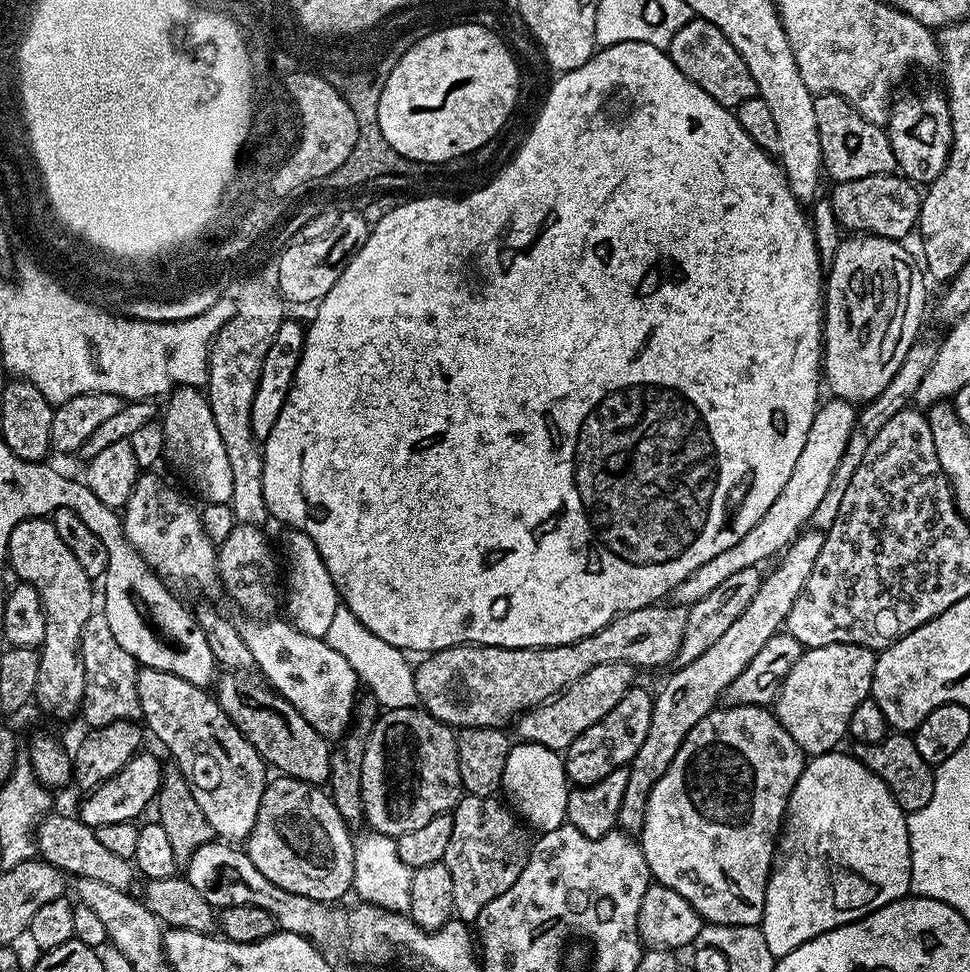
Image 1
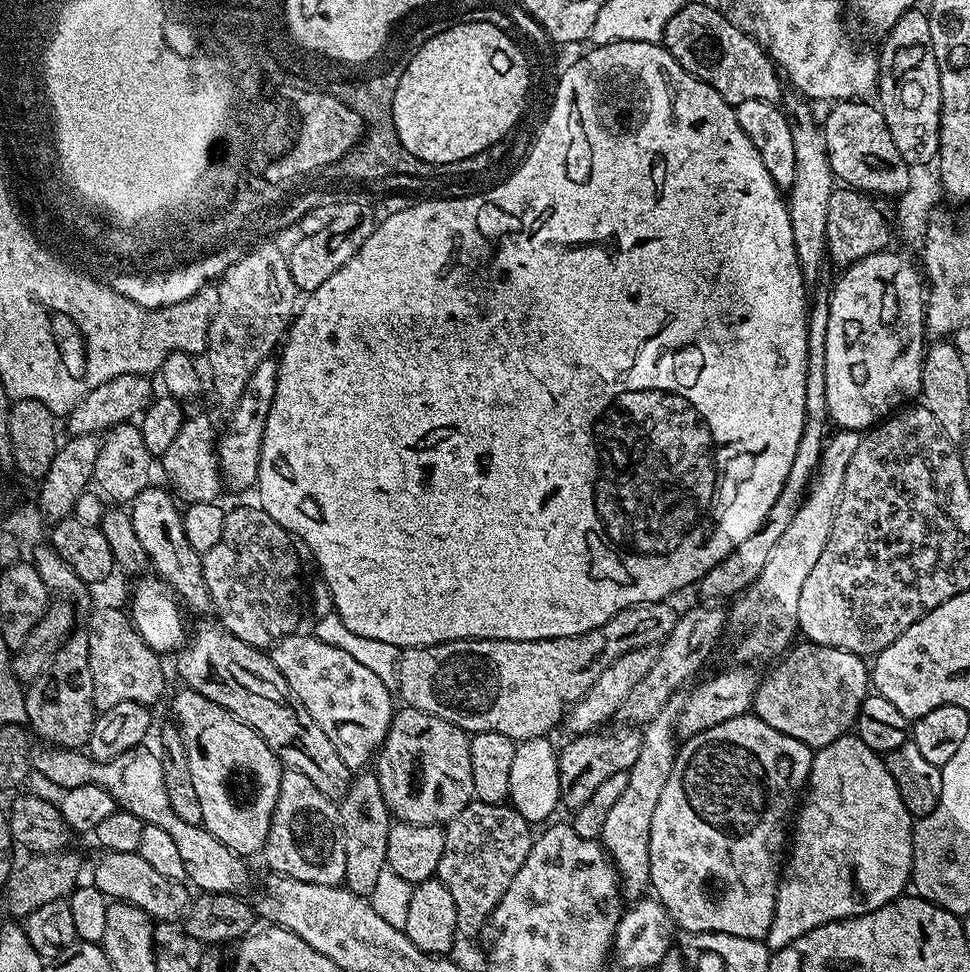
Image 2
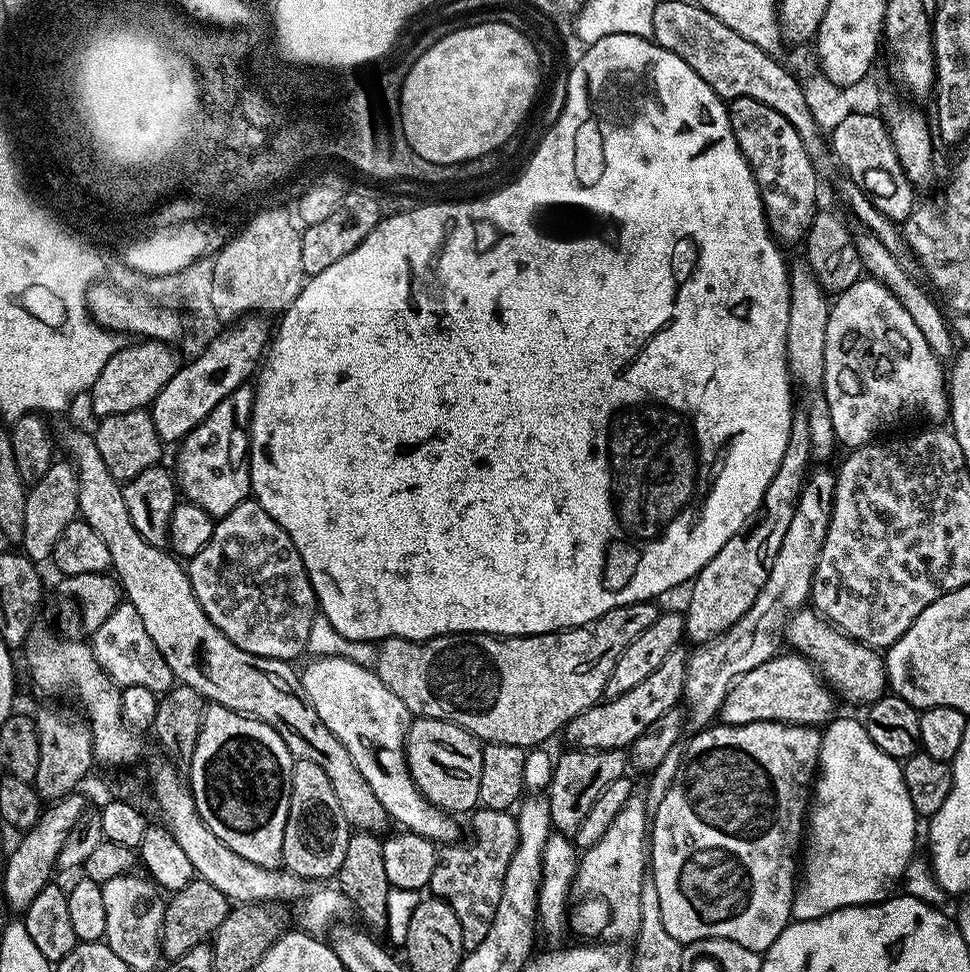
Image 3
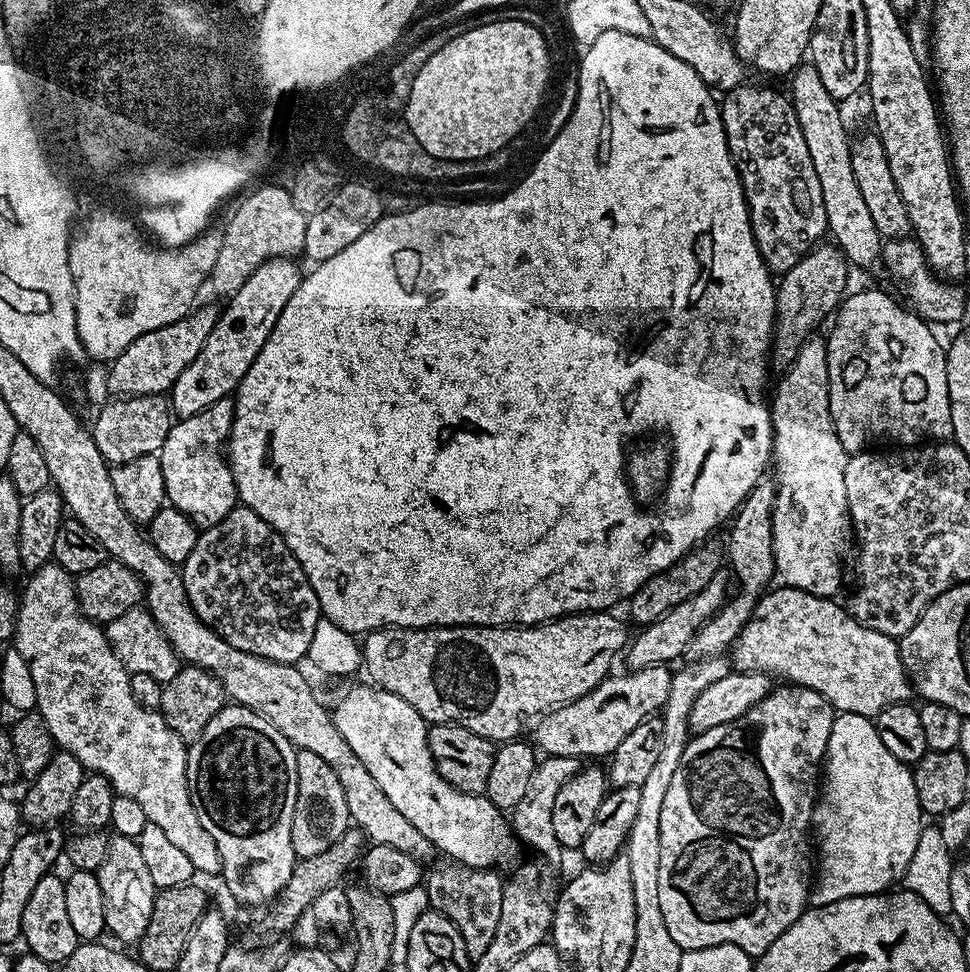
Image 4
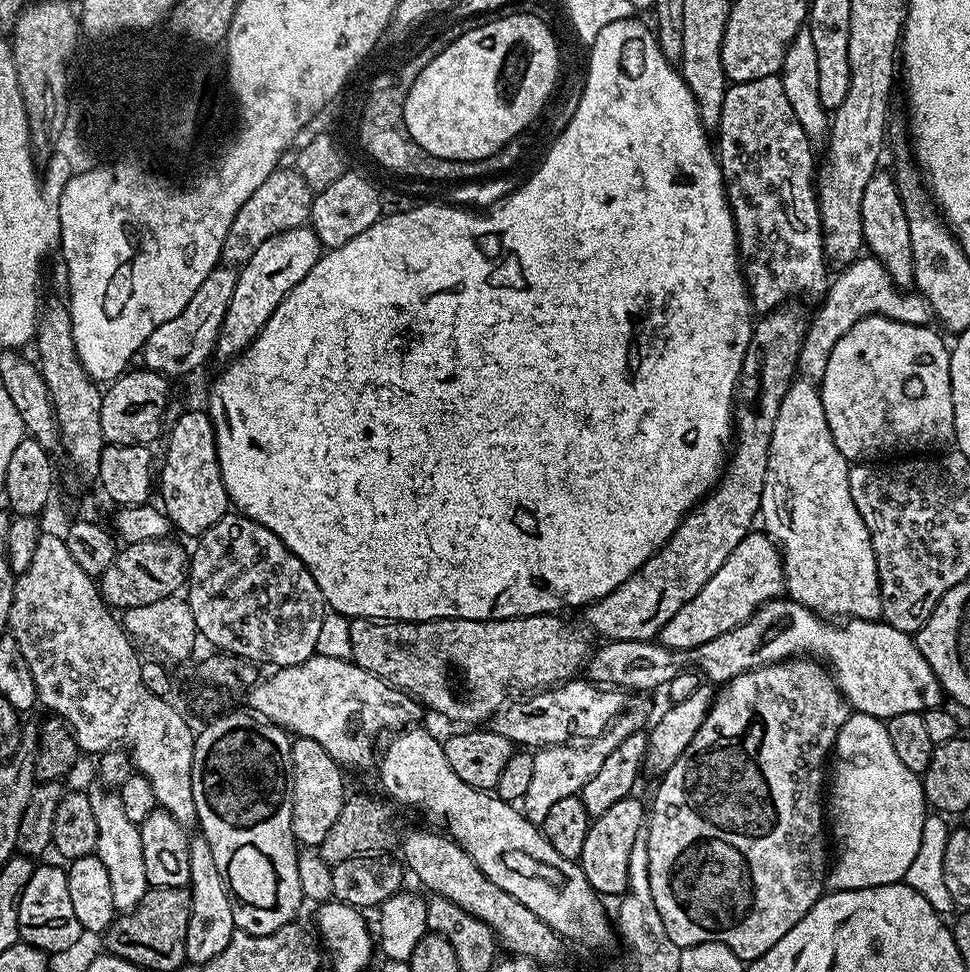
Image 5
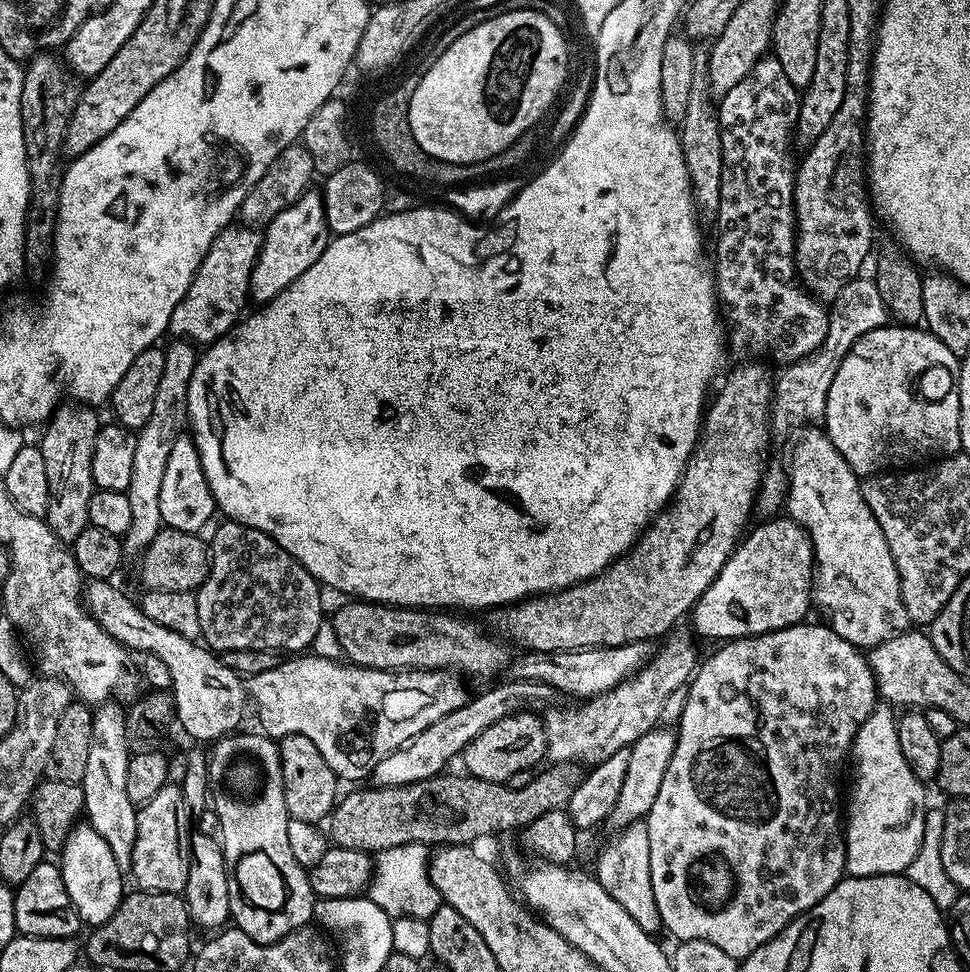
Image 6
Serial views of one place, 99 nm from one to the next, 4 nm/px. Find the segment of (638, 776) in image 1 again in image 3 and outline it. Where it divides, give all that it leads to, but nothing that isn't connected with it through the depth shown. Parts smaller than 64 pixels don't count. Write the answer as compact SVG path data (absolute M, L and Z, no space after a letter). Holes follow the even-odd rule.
M643 795L626 798L626 804L618 810L614 822L606 834L594 846L583 849L572 880L570 893L570 928L588 942L628 942L640 930L642 918L642 886L646 882L646 869L650 864L650 852L646 845L650 840L650 812Z

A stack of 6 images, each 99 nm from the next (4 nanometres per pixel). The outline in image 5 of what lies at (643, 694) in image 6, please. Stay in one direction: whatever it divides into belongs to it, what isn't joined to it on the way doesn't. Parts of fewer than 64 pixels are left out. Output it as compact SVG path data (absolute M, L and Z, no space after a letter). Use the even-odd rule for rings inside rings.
M626 710L617 716L610 728L598 739L583 744L549 744L546 748L541 748L534 755L534 775L526 790L522 801L522 811L533 824L543 825L546 814L550 814L551 808L562 798L570 798L581 792L598 774L599 768L606 758L614 752L632 733L641 731L645 727L646 718L640 712Z

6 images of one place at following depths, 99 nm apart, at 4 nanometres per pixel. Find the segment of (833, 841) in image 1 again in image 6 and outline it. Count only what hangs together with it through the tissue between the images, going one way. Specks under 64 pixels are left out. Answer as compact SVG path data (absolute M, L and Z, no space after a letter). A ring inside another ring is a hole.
M878 706L862 722L852 738L850 764L856 767L856 777L852 780L852 797L846 800L846 823L844 829L844 871L849 876L895 876L904 874L918 854L923 842L925 785L914 778L914 770L906 766L906 758L902 758L902 746L898 746L896 733L897 717L892 716L893 709Z

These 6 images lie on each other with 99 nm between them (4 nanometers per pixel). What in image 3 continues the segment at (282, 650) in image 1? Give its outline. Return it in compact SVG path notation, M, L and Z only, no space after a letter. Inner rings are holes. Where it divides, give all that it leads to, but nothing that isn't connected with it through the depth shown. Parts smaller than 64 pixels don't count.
M318 656L309 659L304 672L299 673L304 687L304 699L310 701L318 718L346 746L354 766L358 766L362 778L370 782L370 790L387 810L389 817L401 825L401 829L435 840L443 846L461 839L460 828L453 817L431 804L416 789L416 783L408 773L408 758L404 746L410 723L407 706L376 677L372 668L358 666L337 656Z

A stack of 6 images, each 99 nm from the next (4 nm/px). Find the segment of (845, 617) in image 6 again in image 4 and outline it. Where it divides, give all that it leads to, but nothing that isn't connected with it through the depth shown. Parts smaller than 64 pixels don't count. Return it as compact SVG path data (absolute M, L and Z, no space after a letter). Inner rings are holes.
M813 334L808 341L798 350L798 354L793 358L792 365L783 373L780 385L776 388L776 393L771 393L770 407L772 410L772 459L771 463L776 464L774 479L776 482L776 497L773 502L772 524L773 524L773 558L775 560L775 575L784 580L783 583L790 588L806 590L815 596L835 597L836 591L840 588L840 583L844 580L844 568L840 565L840 559L844 556L848 544L850 548L850 537L853 535L852 519L848 517L848 503L846 502L846 462L849 453L844 451L842 442L838 442L836 427L830 414L830 398L828 397L828 346L823 335Z

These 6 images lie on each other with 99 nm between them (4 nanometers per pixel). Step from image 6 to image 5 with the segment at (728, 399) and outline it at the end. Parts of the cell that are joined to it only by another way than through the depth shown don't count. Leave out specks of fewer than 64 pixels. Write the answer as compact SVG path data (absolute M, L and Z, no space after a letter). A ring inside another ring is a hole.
M789 302L781 304L780 307L761 315L755 321L752 337L750 338L750 346L746 350L746 358L742 364L740 371L740 380L736 383L736 398L734 401L734 445L736 449L731 449L730 455L726 460L726 467L723 469L722 475L715 488L685 516L683 522L676 527L674 534L666 543L650 559L648 559L641 568L630 578L626 578L626 582L622 582L622 586L618 586L618 590L614 590L610 594L606 594L606 598L597 600L594 604L589 604L583 609L582 615L584 620L597 632L598 635L604 636L605 641L610 640L650 640L655 641L660 635L662 626L666 626L666 622L670 622L670 618L674 618L674 614L678 614L678 610L682 610L682 606L686 606L686 602L690 602L698 594L698 590L702 590L702 586L706 586L706 582L710 582L710 578L714 578L714 574L718 574L718 566L722 566L722 562L726 562L726 558L730 558L730 554L734 550L734 546L738 546L738 542L742 542L742 538L746 538L748 533L753 531L754 525L757 523L760 514L760 503L762 502L762 490L766 482L766 466L768 465L768 455L770 454L770 438L774 434L774 418L778 418L778 406L782 406L782 398L786 398L786 390L790 390L792 381L797 379L798 369L800 367L800 351L802 344L808 333L808 325L810 323L809 313L804 313L804 308L800 302Z

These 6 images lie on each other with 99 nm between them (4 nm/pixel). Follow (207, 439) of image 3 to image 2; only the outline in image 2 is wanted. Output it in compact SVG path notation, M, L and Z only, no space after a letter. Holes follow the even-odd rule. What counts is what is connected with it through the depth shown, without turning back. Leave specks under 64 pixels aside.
M269 358L262 361L258 370L250 378L247 390L242 398L231 409L228 429L219 433L215 441L215 454L219 461L220 478L225 489L232 492L244 492L247 488L255 489L260 479L260 447L262 434L266 426L266 418L270 414L270 402L274 398L274 390L278 390L279 363Z

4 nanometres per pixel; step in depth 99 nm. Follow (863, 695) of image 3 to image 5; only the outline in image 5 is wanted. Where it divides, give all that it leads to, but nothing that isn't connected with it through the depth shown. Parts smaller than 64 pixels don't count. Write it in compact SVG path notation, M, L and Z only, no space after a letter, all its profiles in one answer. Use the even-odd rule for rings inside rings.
M791 598L767 600L742 626L734 626L734 630L726 630L726 634L718 634L718 638L710 638L702 646L692 648L688 652L668 648L665 644L650 640L610 640L601 643L601 648L591 653L586 661L586 676L593 684L617 690L648 692L651 688L663 689L678 674L686 670L695 670L702 674L705 681L716 686L723 686L738 674L744 674L755 668L765 668L767 664L778 664L781 660L812 657L823 662L836 678L840 693L849 705L857 712L865 712L874 718L887 721L898 714L923 714L931 708L941 707L945 703L944 688L926 662L922 650L909 633L898 630L880 620L853 620L833 622L819 612L811 612L809 608Z

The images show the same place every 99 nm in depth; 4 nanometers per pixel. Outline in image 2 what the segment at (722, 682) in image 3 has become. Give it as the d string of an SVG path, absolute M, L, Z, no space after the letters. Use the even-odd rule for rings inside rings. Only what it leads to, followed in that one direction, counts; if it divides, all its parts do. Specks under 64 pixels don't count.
M837 429L829 435L820 455L820 464L816 468L814 479L808 485L804 498L790 521L790 526L783 531L779 536L778 542L771 547L770 554L767 555L766 564L757 580L745 589L742 593L742 598L735 601L737 603L736 608L740 611L736 616L736 620L744 627L744 633L741 634L740 641L736 644L736 656L740 659L737 661L756 662L752 660L772 659L772 661L775 661L783 656L789 648L793 647L800 630L798 626L798 598L802 594L802 585L806 583L806 574L810 574L810 570L818 563L822 549L826 547L826 542L830 538L834 514L836 513L836 507L840 501L842 486L846 478L846 466L850 466L850 458L858 450L861 439L861 433L848 429Z

